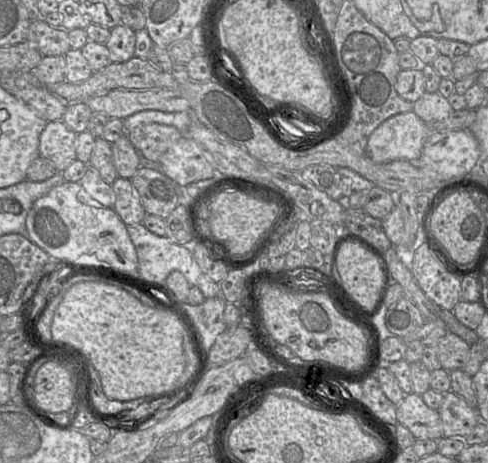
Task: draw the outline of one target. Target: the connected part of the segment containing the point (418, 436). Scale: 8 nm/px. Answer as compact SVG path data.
M406 394L396 407L397 422L406 427L415 440L444 438L438 410L428 407L421 395Z

